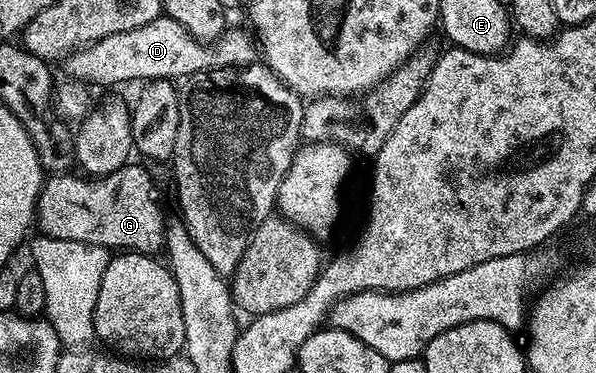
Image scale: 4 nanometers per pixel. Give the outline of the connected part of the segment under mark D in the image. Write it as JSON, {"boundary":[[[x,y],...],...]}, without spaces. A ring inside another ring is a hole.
{"boundary":[[[162,16],[151,20],[151,24],[131,28],[131,32],[115,32],[115,36],[103,36],[103,40],[74,50],[64,59],[63,66],[69,69],[70,79],[94,87],[117,86],[120,82],[140,83],[154,78],[188,79],[190,76],[200,76],[206,70],[250,65],[258,57],[259,47],[254,35],[245,30],[226,28],[210,44],[191,36],[191,32],[187,32],[187,28],[175,19]]]}

